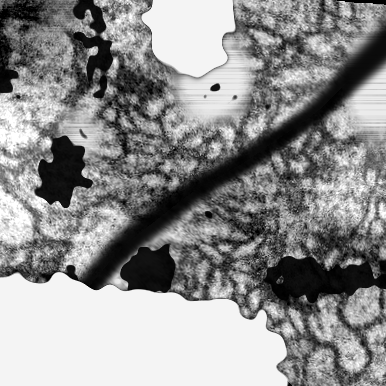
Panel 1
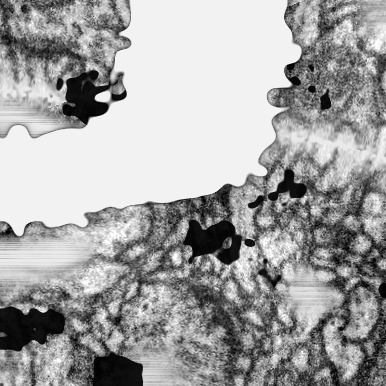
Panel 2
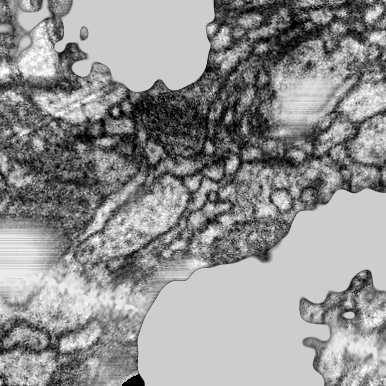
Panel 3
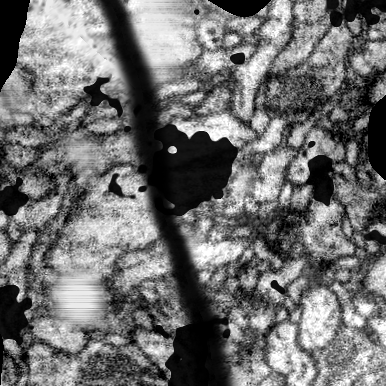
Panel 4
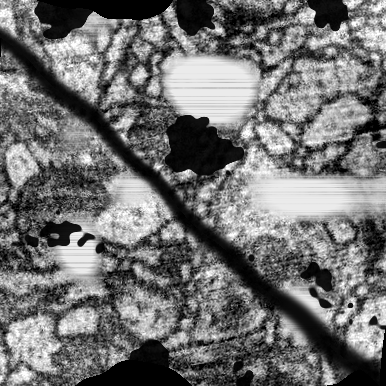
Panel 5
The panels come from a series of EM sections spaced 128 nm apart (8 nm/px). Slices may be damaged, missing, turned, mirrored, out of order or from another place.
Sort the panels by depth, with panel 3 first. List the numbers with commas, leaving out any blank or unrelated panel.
3, 5, 1, 4, 2

